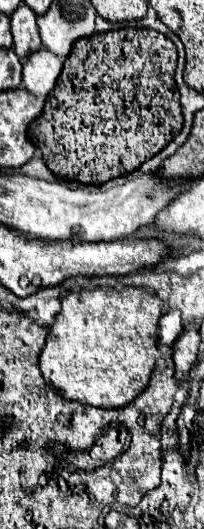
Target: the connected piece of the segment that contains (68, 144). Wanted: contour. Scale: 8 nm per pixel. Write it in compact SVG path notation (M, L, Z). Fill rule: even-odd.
M120 28L76 40L64 62L60 80L46 98L42 114L30 124L30 140L42 150L50 172L60 180L100 186L112 178L126 176L146 160L162 152L182 130L178 88L174 82L176 46L164 34L148 28Z

